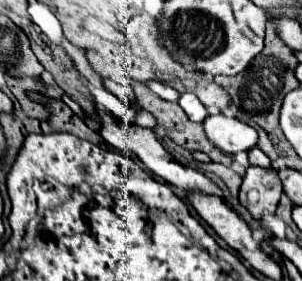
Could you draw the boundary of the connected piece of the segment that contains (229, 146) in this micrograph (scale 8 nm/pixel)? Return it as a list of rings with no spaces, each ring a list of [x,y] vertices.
[[[225,114],[207,116],[203,122],[207,140],[223,150],[225,154],[237,154],[253,148],[257,144],[257,132],[249,124],[243,124],[237,118],[229,118]]]

